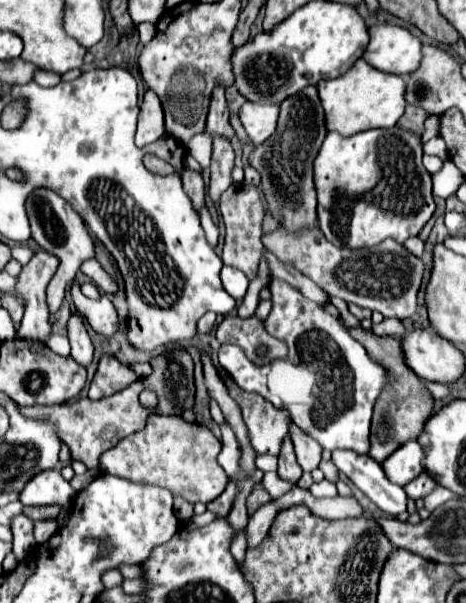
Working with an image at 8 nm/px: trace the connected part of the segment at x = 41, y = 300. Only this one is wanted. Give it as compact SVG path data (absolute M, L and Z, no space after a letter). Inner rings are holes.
M38 251L34 253L34 257L30 259L28 265L22 267L22 273L18 277L18 291L26 297L26 308L22 317L22 323L20 323L20 329L16 331L16 337L32 343L32 351L38 353L38 345L44 345L48 343L48 337L52 335L52 323L50 323L50 311L48 311L48 303L46 303L46 287L52 279L52 275L56 273L58 269L58 259L56 255L48 253L48 251Z

